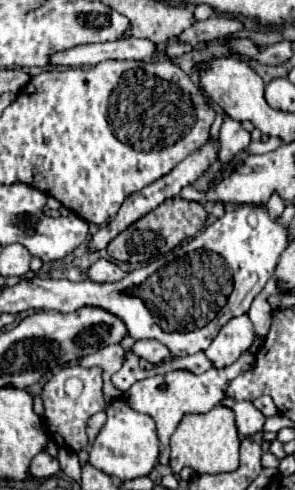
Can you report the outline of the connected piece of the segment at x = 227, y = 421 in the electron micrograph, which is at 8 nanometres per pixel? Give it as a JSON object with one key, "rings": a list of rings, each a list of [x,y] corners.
{"rings":[[[217,405],[207,413],[185,413],[177,431],[171,435],[169,441],[171,447],[171,469],[173,473],[179,473],[183,467],[191,467],[195,473],[227,473],[227,471],[235,471],[239,467],[239,435],[237,435],[237,427],[235,427],[235,413],[229,407]]]}

